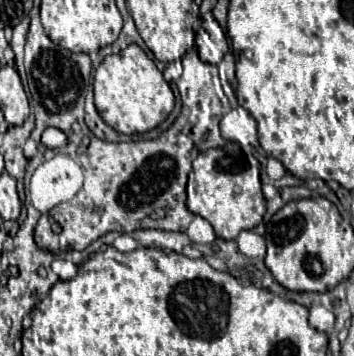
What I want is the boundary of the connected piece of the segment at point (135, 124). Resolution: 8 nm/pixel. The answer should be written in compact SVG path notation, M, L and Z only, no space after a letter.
M130 44L120 54L106 56L94 74L96 110L108 126L122 134L142 134L156 128L174 108L174 94L146 52Z

